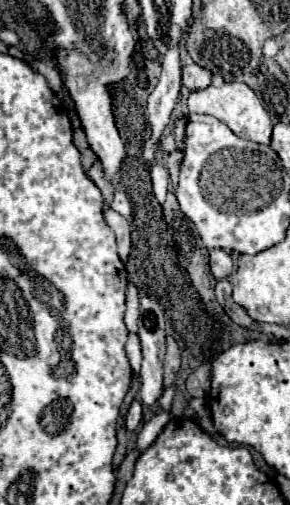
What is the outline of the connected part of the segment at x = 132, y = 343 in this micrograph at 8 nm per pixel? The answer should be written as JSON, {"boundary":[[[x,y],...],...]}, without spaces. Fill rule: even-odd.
{"boundary":[[[130,334],[130,336],[128,336],[126,354],[128,354],[128,360],[130,360],[132,370],[138,374],[138,372],[140,372],[140,360],[142,360],[142,352],[140,352],[140,338],[138,338],[138,334]]]}

